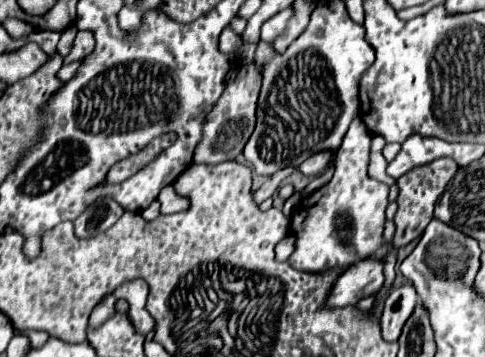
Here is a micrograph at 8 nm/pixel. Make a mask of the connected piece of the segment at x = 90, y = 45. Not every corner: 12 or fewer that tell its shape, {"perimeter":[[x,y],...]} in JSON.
{"perimeter":[[79,31],[65,63],[81,61],[95,49],[95,37]]}

